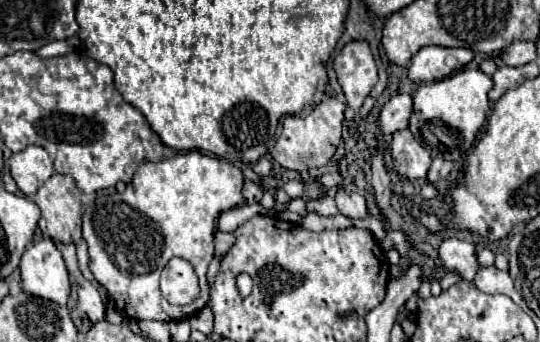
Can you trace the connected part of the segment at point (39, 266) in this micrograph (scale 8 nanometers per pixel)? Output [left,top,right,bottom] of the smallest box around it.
[19,240,69,306]

